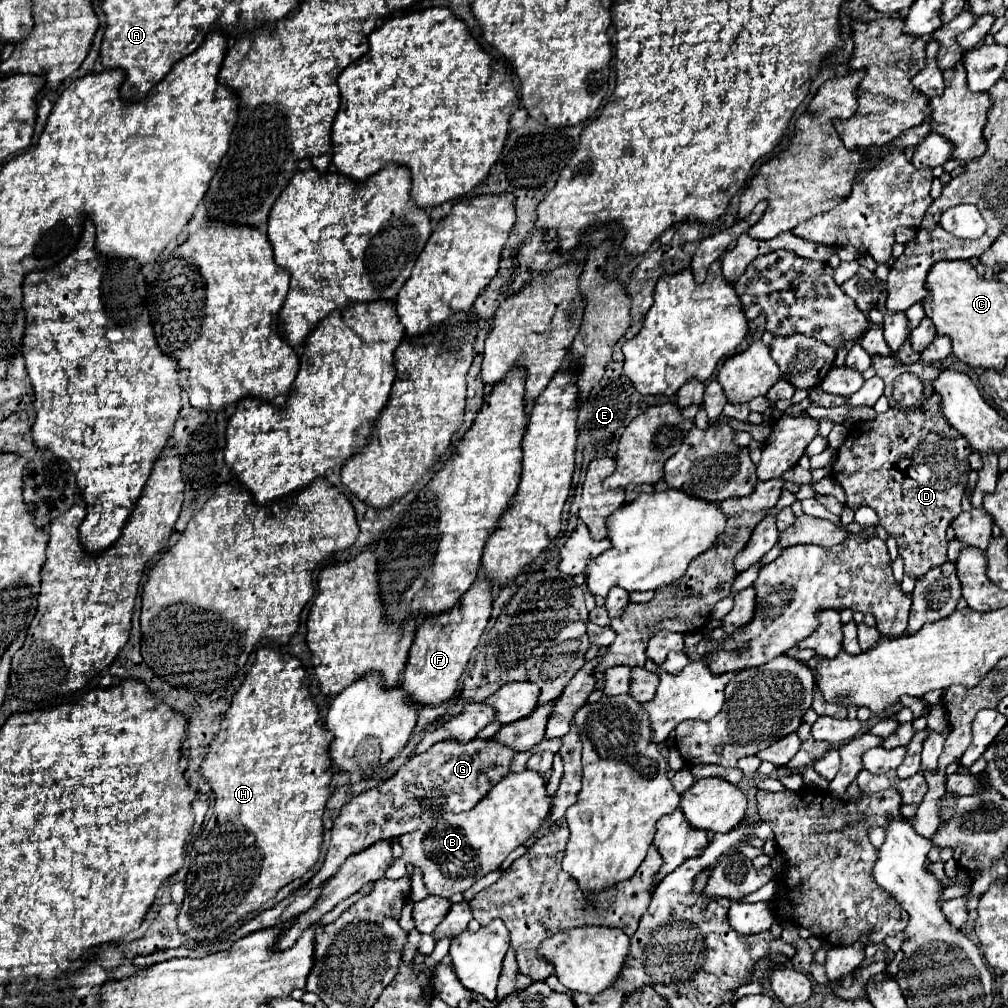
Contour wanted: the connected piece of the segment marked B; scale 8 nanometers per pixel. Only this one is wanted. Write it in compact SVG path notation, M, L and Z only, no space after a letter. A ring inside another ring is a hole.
M509 772L473 810L425 820L415 832L403 834L399 838L403 860L421 870L429 894L449 898L455 892L465 892L477 878L497 870L517 846L525 844L537 832L549 808L545 782L537 772Z

